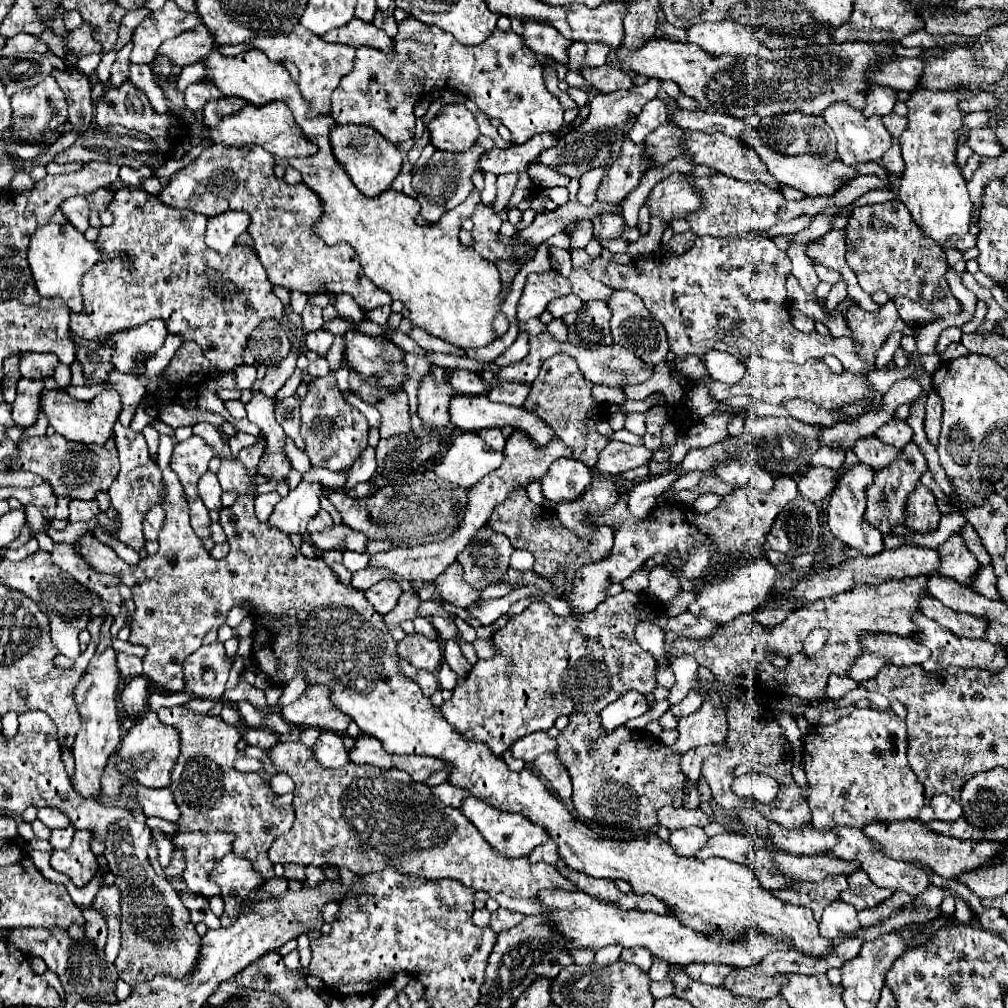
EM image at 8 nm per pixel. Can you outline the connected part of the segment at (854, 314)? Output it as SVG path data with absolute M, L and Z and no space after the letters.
M892 301L882 305L876 313L860 309L858 303L850 303L846 325L852 331L850 337L854 343L860 343L858 355L862 355L866 363L876 363L876 353L890 333L900 331L902 335L916 335L916 327L906 327L906 321L902 321Z

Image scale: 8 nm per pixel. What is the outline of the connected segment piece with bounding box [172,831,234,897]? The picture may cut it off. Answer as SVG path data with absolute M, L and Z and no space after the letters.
M226 831L216 833L178 833L172 843L174 847L184 851L186 857L186 869L184 869L184 881L190 891L200 893L204 897L220 897L218 885L210 881L210 871L218 865L218 861L230 853L234 835Z

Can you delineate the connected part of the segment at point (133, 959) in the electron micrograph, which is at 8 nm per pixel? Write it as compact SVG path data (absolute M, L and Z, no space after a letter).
M126 807L132 817L112 823L104 857L116 875L116 887L122 893L122 947L116 957L116 971L128 985L152 979L158 973L182 977L192 971L200 953L200 935L190 925L188 909L182 905L174 887L160 877L148 863L148 847L152 841L146 815L138 807Z

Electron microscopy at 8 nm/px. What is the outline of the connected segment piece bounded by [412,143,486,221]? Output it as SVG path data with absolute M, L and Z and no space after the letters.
M478 143L474 145L474 151L466 151L466 153L446 153L446 151L436 151L430 157L430 163L426 165L426 169L418 171L414 175L412 187L418 191L416 201L420 203L420 215L422 217L430 217L430 221L438 221L448 209L454 209L456 205L460 205L470 191L474 189L472 185L472 175L476 171L482 171L478 161L480 157L486 153L484 147L480 147Z

